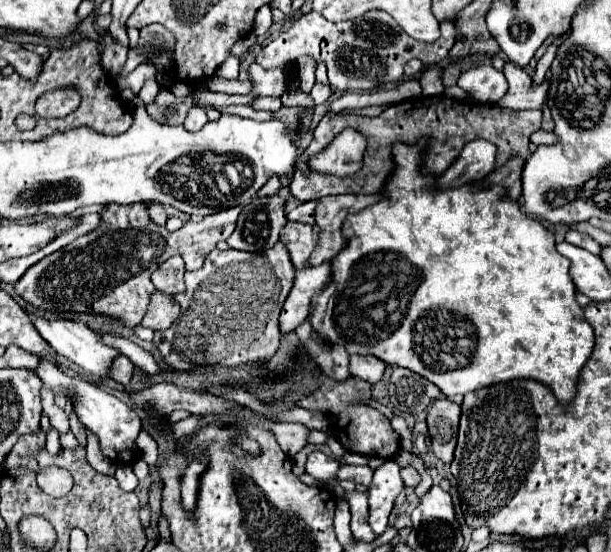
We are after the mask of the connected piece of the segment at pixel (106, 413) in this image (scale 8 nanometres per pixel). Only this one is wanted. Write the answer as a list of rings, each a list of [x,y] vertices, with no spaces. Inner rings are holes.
[[[45,359],[39,361],[35,371],[37,371],[37,377],[41,379],[41,383],[47,389],[51,389],[51,393],[55,397],[65,395],[71,401],[79,423],[83,423],[99,439],[99,447],[101,447],[105,457],[109,457],[115,463],[129,463],[131,459],[135,461],[135,457],[137,457],[135,439],[141,433],[141,417],[133,407],[129,407],[127,403],[123,403],[121,399],[117,399],[115,395],[103,391],[101,387],[97,387],[93,383],[65,375],[59,367],[55,367],[53,363],[49,363]]]

